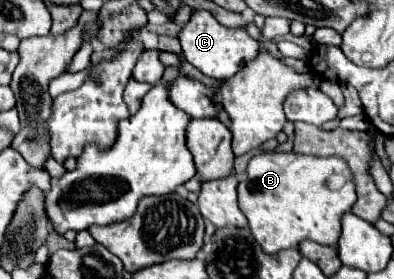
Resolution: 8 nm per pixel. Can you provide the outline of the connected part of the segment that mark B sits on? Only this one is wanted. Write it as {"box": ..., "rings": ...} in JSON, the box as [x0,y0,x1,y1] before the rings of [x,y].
{"box":[237,153,357,253],"rings":[[[259,153],[247,165],[247,179],[237,185],[239,209],[249,221],[251,235],[263,247],[265,253],[279,253],[289,247],[299,247],[301,241],[311,239],[321,245],[337,247],[341,237],[341,217],[349,213],[357,201],[355,183],[345,161],[337,157],[317,159],[297,153]]]}

